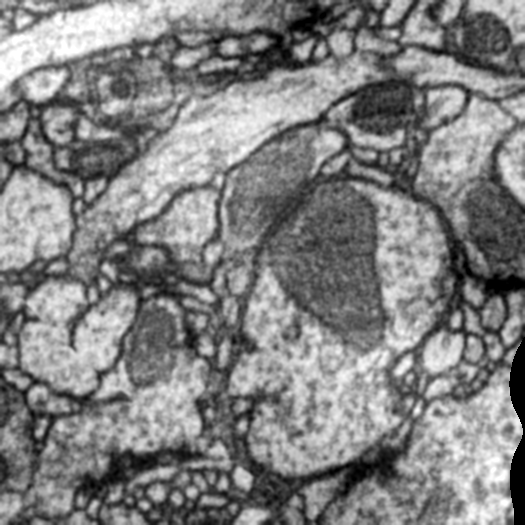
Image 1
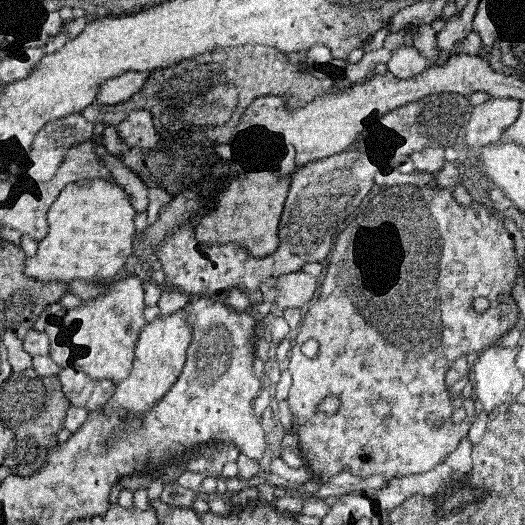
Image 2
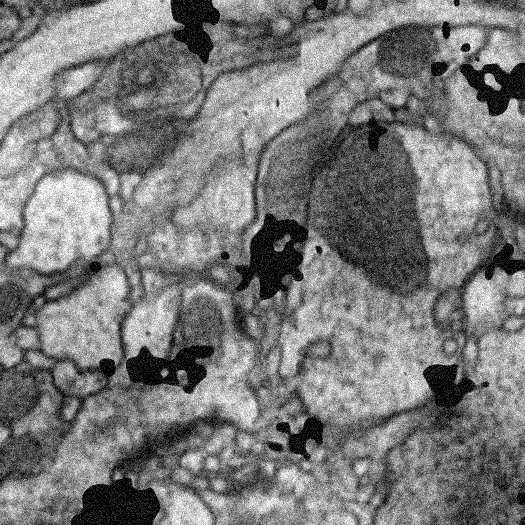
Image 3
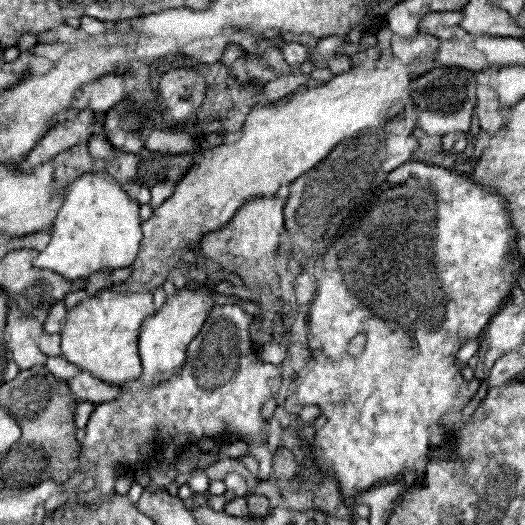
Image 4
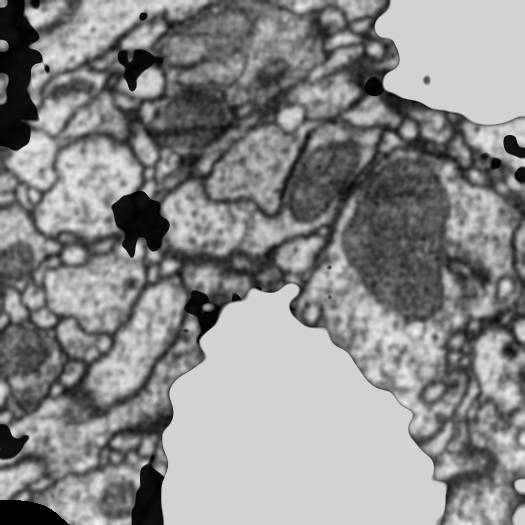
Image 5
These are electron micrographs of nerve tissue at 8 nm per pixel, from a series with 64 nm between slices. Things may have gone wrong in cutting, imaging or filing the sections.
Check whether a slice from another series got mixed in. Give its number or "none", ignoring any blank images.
none

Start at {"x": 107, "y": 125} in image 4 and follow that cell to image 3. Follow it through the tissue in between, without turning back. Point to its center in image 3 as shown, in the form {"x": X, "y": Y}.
{"x": 83, "y": 124}

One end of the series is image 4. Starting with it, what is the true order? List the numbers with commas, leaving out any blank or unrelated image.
4, 1, 3, 2, 5

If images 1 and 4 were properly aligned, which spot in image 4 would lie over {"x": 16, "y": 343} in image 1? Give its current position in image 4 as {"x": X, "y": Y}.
{"x": 58, "y": 330}

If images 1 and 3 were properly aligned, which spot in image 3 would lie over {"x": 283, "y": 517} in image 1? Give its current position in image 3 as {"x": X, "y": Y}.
{"x": 319, "y": 449}

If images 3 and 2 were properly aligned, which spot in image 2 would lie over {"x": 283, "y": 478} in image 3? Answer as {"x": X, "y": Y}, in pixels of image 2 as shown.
{"x": 281, "y": 506}

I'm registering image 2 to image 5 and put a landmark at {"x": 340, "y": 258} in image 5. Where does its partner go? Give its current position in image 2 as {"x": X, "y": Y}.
{"x": 337, "y": 294}

